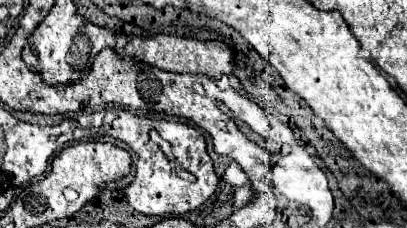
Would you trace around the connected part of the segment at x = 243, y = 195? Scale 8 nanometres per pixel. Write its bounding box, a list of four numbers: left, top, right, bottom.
[234,185,252,207]

